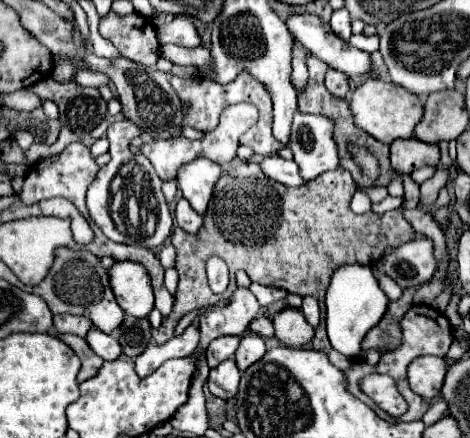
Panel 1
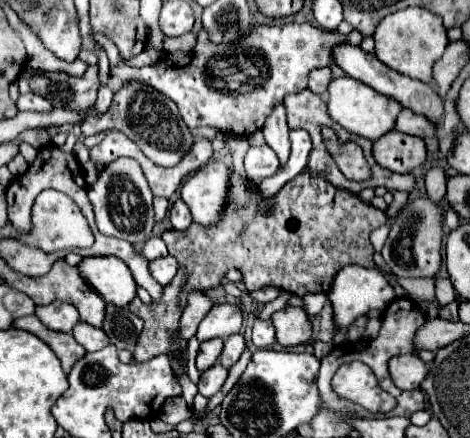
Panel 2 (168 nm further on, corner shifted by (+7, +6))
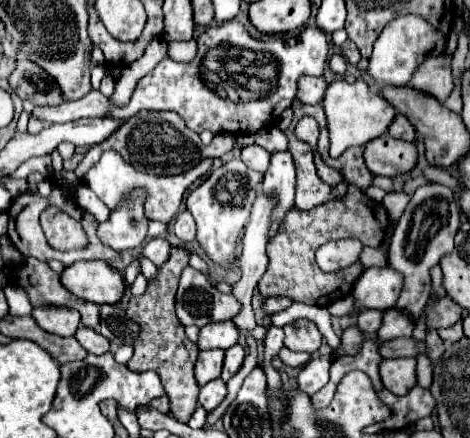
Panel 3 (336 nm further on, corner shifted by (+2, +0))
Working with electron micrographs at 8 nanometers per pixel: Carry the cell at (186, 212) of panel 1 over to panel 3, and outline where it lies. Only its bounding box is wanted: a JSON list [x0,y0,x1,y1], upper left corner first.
[174,210,196,244]

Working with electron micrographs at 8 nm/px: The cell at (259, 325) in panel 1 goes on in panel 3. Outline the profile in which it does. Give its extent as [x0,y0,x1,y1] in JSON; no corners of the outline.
[264,326,284,364]

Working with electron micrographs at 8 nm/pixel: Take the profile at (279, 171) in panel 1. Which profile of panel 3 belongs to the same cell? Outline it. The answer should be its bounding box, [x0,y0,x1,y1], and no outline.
[240,144,270,172]

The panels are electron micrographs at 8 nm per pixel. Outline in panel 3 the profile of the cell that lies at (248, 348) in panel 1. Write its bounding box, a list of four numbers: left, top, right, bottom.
[222,344,246,382]

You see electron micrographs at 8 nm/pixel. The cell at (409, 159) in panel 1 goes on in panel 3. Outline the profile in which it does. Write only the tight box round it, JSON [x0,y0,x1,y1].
[364,134,418,178]

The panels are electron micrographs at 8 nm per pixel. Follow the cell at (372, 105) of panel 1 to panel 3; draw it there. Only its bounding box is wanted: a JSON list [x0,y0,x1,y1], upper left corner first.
[322,80,396,158]

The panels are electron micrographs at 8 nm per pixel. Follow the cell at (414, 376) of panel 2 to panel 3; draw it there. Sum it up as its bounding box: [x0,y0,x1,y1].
[380,358,416,396]

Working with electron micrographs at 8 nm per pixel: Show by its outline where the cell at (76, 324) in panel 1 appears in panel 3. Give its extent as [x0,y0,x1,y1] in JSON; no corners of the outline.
[32,306,80,336]

